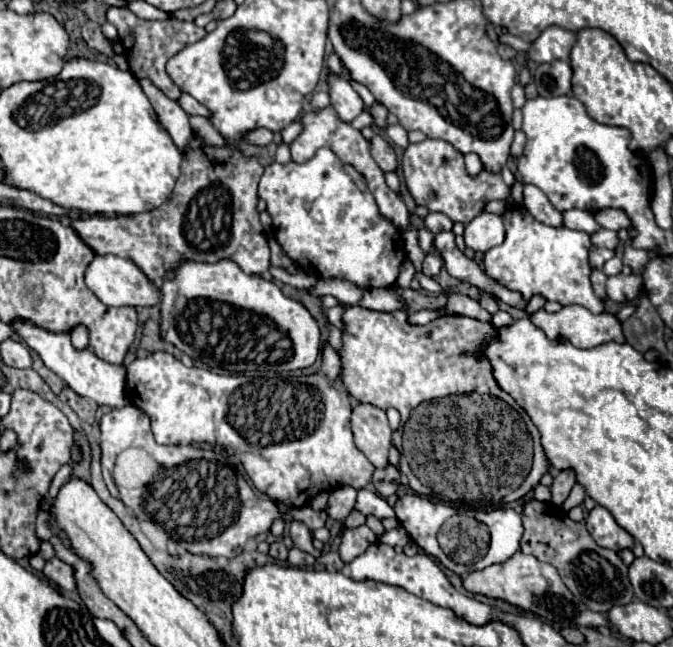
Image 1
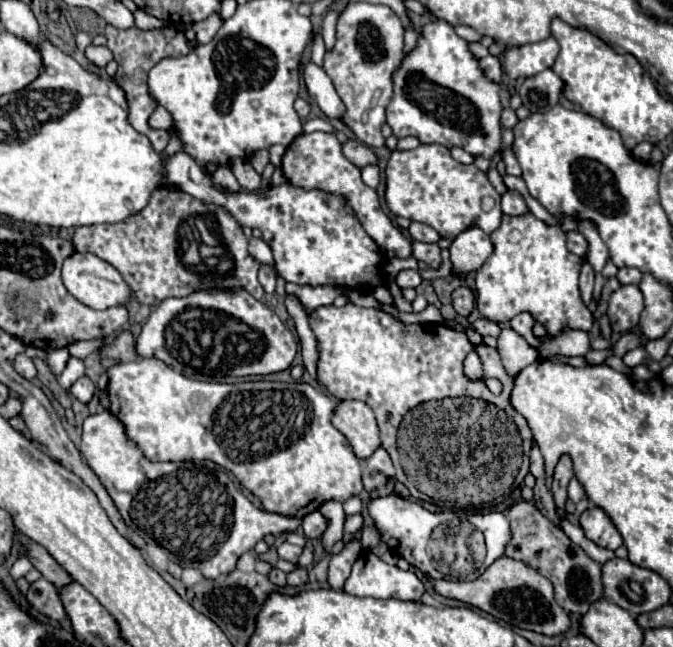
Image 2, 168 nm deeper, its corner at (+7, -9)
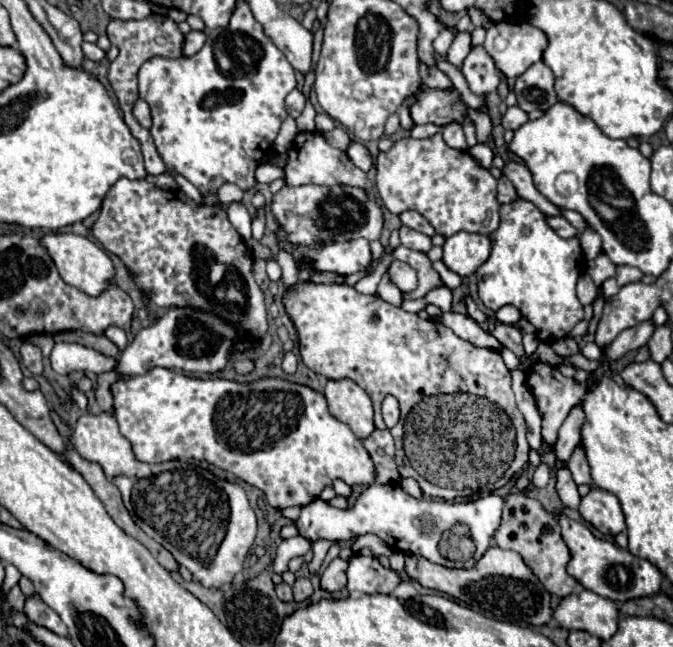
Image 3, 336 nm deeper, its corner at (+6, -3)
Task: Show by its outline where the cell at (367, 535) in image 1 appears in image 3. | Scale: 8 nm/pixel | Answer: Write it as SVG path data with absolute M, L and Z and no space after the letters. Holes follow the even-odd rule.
M335 558L321 576L321 588L327 592L337 592L347 584L347 566L349 562L343 558Z

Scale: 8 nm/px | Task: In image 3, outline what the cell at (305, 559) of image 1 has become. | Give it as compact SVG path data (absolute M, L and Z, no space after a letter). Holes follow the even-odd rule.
M297 578L295 584L293 584L293 594L295 594L295 600L297 602L303 602L305 598L309 598L313 592L313 586L309 582L309 578Z

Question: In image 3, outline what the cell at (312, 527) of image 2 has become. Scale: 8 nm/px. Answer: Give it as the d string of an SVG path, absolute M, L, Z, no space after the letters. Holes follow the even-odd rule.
M371 484L369 488L365 488L361 492L361 496L357 498L357 504L353 504L347 510L333 508L331 504L323 502L321 498L313 500L311 504L301 508L301 516L297 518L295 526L297 526L299 534L303 538L307 538L309 542L315 542L319 538L339 542L339 540L349 540L349 538L357 538L361 534L373 532L381 540L385 540L391 550L397 550L403 554L417 554L417 556L423 556L435 564L454 568L457 564L451 560L445 560L437 552L437 544L439 544L439 536L443 534L443 530L451 528L457 522L463 522L471 528L471 538L475 540L476 553L469 562L463 562L461 566L472 568L491 546L493 534L501 526L501 510L503 510L503 498L495 493L481 494L475 502L433 502L429 498L417 500L417 498L405 494L399 486Z

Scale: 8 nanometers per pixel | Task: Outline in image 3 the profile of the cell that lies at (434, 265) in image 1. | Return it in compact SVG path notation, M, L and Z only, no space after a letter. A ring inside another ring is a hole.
M401 260L391 262L389 276L401 288L401 292L411 292L411 290L417 288L417 272L409 264L405 264Z

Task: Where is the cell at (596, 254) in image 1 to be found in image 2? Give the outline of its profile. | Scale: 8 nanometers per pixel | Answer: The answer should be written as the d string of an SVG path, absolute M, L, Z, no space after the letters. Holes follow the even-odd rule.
M584 262L582 272L580 272L580 296L582 296L582 300L584 300L586 306L592 300L592 288L594 288L594 272L592 272L590 264Z

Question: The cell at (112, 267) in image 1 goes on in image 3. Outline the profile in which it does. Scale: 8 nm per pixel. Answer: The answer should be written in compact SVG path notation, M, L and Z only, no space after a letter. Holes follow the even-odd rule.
M47 234L41 238L41 244L49 250L61 278L67 284L79 288L81 292L85 292L89 296L99 296L111 286L111 282L115 278L113 262L107 256L107 252L101 250L93 240L79 236L79 234Z

